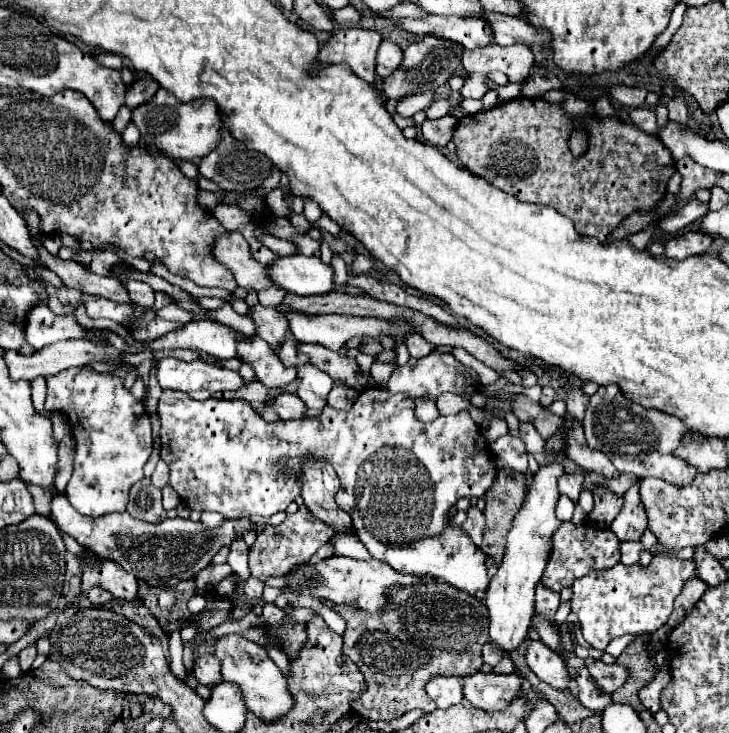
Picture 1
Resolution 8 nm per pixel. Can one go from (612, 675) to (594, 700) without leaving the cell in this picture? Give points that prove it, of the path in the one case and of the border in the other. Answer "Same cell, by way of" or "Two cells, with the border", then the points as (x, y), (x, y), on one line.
Two cells, with the border (587, 667), (594, 681), (603, 690), (612, 695)

